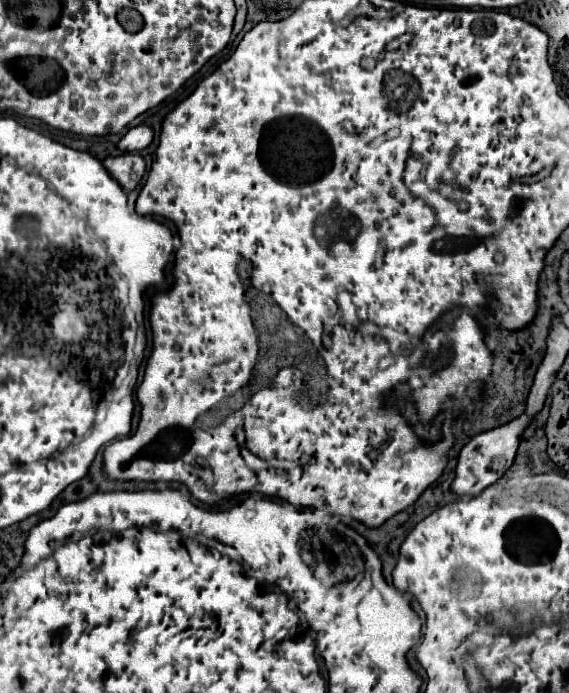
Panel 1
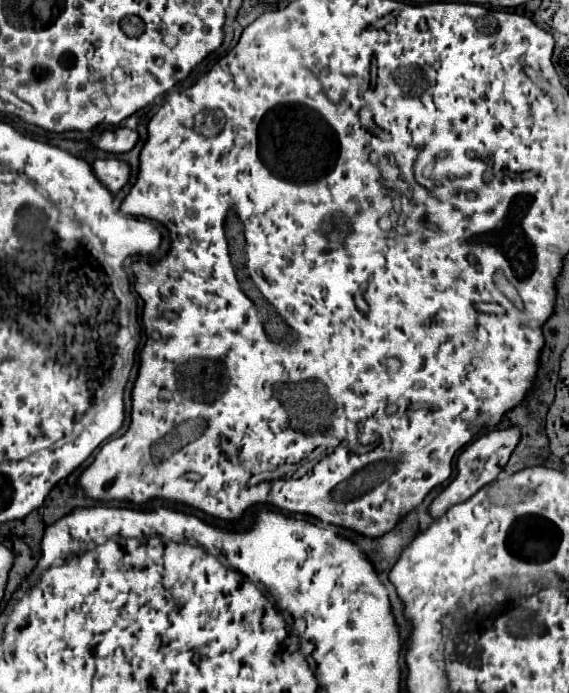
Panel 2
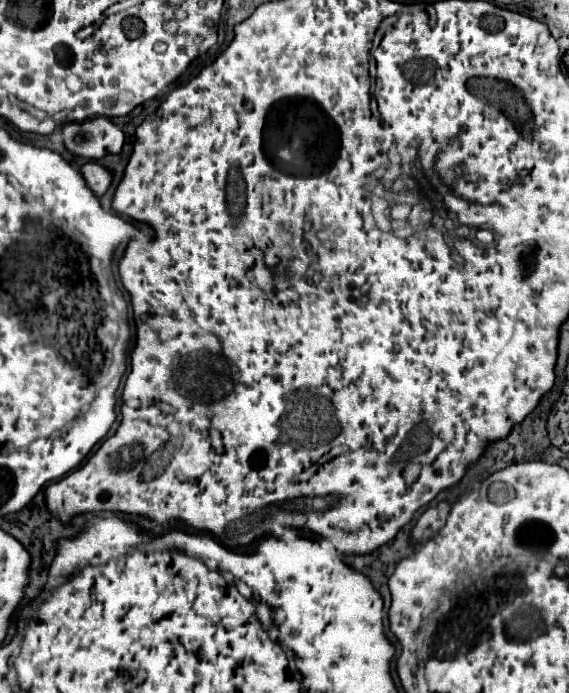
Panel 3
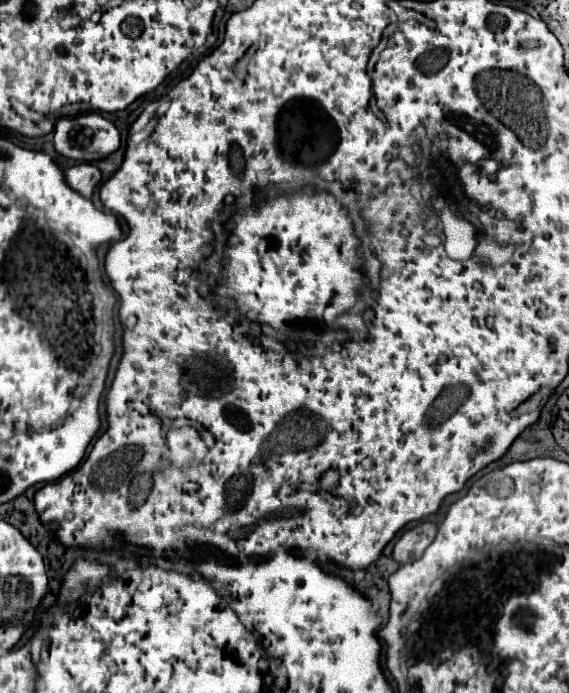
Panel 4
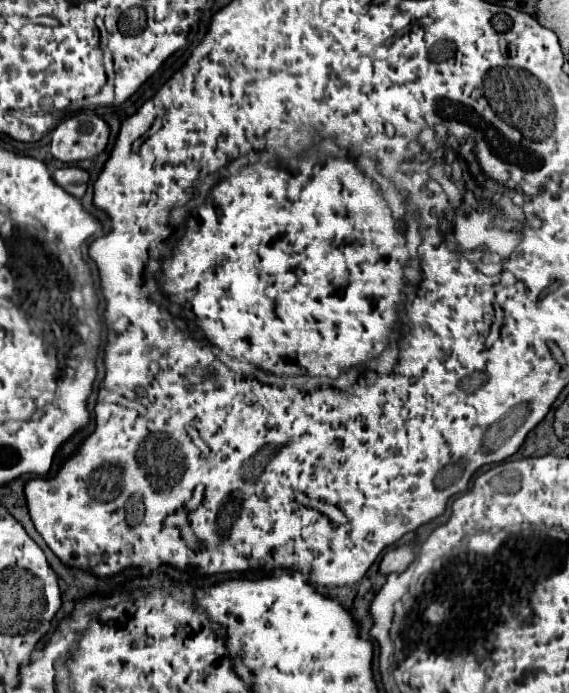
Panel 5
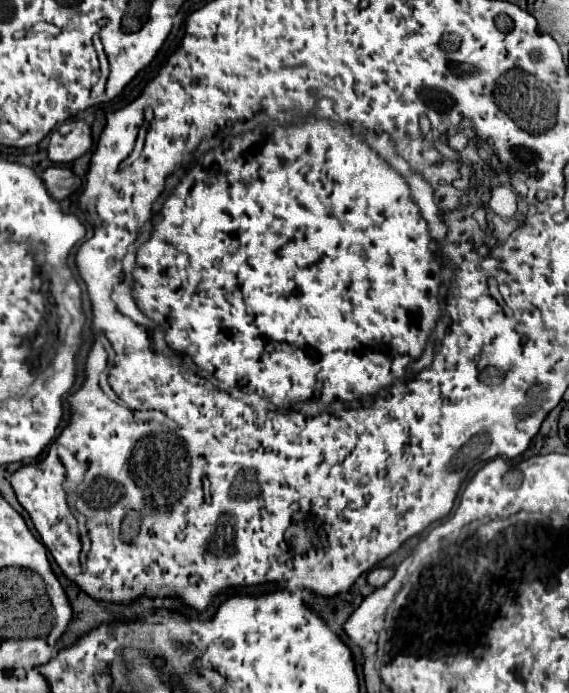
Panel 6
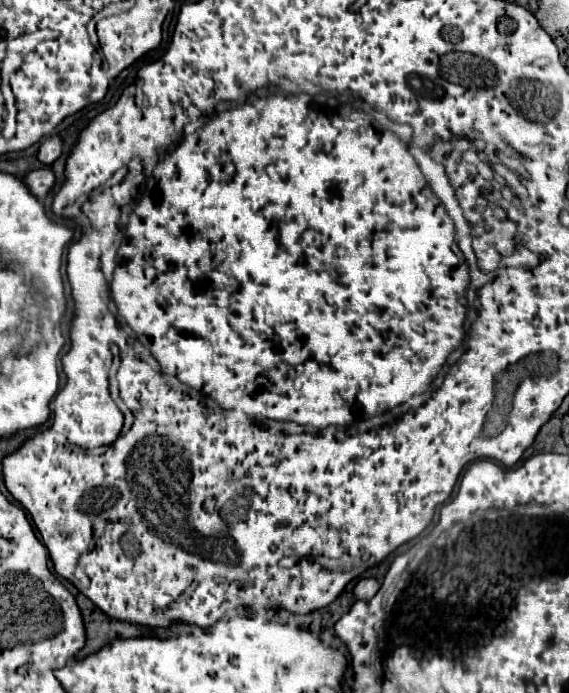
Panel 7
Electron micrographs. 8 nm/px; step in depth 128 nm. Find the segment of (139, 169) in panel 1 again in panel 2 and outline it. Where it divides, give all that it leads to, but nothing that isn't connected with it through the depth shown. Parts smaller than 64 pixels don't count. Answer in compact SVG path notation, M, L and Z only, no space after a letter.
M106 158L106 160L96 160L92 164L92 170L96 172L96 178L108 186L108 190L112 194L120 192L128 180L130 180L130 164L124 160L116 160L116 158Z

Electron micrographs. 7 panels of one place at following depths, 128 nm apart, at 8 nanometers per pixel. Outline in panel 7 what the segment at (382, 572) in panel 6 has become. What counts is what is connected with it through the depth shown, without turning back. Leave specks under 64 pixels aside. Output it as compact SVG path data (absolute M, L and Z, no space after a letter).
M362 578L362 580L356 584L354 594L356 594L358 598L362 598L362 600L368 600L368 598L372 598L378 590L380 590L380 582L378 582L376 578Z

